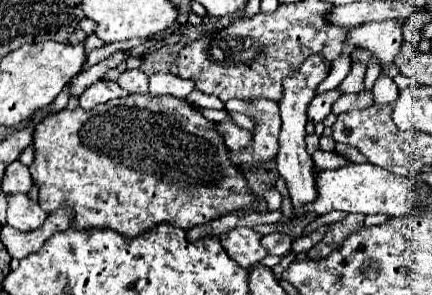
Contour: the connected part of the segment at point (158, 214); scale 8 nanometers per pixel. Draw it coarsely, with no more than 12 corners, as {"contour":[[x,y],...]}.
{"contour":[[135,92],[37,124],[49,214],[125,238],[257,202],[223,134]]}

